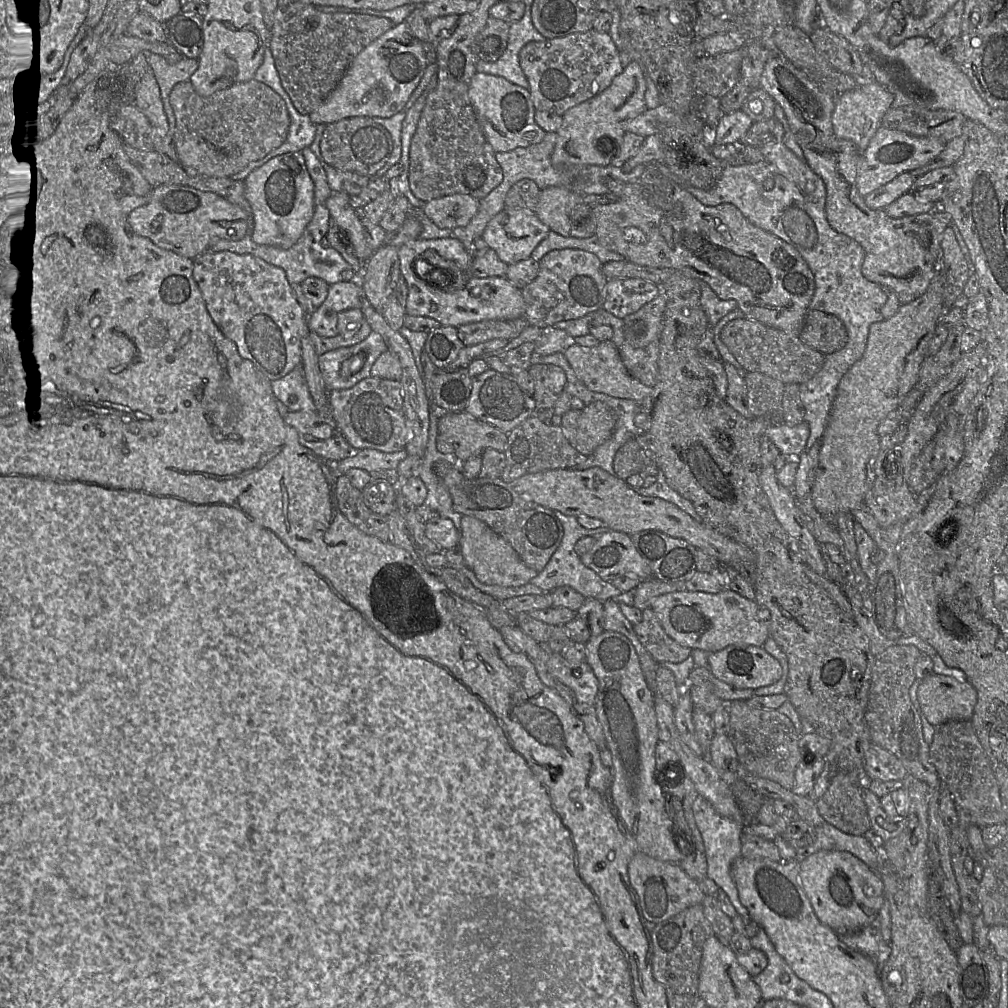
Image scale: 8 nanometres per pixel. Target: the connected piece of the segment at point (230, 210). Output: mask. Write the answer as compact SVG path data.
M184 185L153 188L150 201L134 209L127 221L136 235L191 260L209 250L214 242L241 240L248 234L248 216L241 207L213 192L203 192Z

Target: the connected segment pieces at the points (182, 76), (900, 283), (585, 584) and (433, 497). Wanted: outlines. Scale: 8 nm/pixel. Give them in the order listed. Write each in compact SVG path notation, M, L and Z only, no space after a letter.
M153 52L141 53L144 54L159 86L163 109L169 126L168 134L171 135L171 142L173 142L175 116L169 96L172 88L176 84L190 79L192 74L197 70L199 61L198 59L182 57L178 63L169 64L166 59L159 54Z
M774 54L768 59L760 88L782 108L801 149L801 158L822 178L826 187L825 212L830 226L857 241L864 249L862 275L889 288L899 303L923 292L933 275L938 273L942 233L950 226L951 215L936 208L922 214L892 218L883 209L869 208L856 186L861 152L852 141L837 137L833 131L831 116L836 94L821 90L804 71L785 57Z
M554 511L554 514L563 527L563 537L561 539L561 543L551 556L544 569L538 572L537 575L530 580L530 583L541 588L544 592L550 592L561 586L569 586L585 598L594 598L601 602L621 594L621 591L611 582L602 579L592 569L583 565L574 550L575 544L579 539L585 536L593 536L596 538L601 533L607 531L608 528L603 526L600 528L587 529L578 523L575 516L568 516L559 511Z
M428 438L426 452L417 475L427 488L427 496L423 505L435 510L439 517L450 519L460 534L462 515L453 510L451 495L442 479L434 471L434 464L443 460L451 460L458 466L461 463L455 456L446 456L440 453L436 448L436 439Z

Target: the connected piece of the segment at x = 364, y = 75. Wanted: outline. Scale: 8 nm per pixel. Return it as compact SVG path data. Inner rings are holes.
M407 23L394 25L352 60L338 85L320 106L309 114L310 121L315 125L327 125L349 117L389 118L403 109L409 96L423 77L427 65L424 43L413 36Z

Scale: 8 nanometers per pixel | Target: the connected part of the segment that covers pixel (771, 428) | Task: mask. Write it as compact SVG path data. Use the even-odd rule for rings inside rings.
M805 421L797 425L770 424L764 431L764 436L769 438L777 446L780 454L786 457L798 457L806 451L809 434L809 424Z

